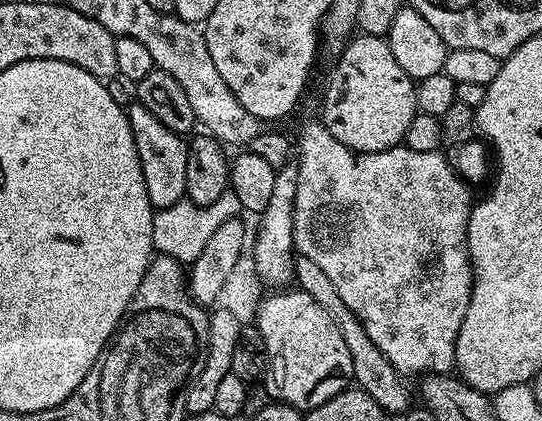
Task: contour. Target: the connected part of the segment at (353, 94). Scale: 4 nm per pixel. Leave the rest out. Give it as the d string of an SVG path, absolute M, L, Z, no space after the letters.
M356 35L345 47L343 54L334 62L335 70L331 73L331 82L327 85L327 102L323 105L321 124L327 128L329 135L345 147L358 153L380 153L386 149L396 148L402 142L409 123L413 123L417 112L415 104L416 82L393 59L393 51L382 37Z

